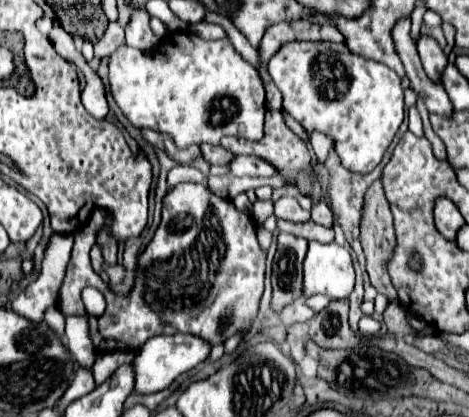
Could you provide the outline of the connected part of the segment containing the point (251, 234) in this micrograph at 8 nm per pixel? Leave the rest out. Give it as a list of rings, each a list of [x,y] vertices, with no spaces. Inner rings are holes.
[[[182,182],[164,196],[162,222],[152,242],[140,254],[132,298],[124,302],[122,296],[108,290],[92,270],[88,254],[74,248],[58,292],[58,310],[64,316],[88,318],[90,340],[100,354],[138,350],[148,338],[158,334],[192,334],[216,346],[234,334],[244,338],[250,332],[264,290],[264,266],[266,252],[256,238],[254,218],[246,218],[232,200],[216,196],[204,184]],[[86,286],[100,290],[106,298],[106,312],[100,318],[88,316],[84,310],[80,292]],[[224,290],[226,314],[216,314],[202,322],[202,312]]]

